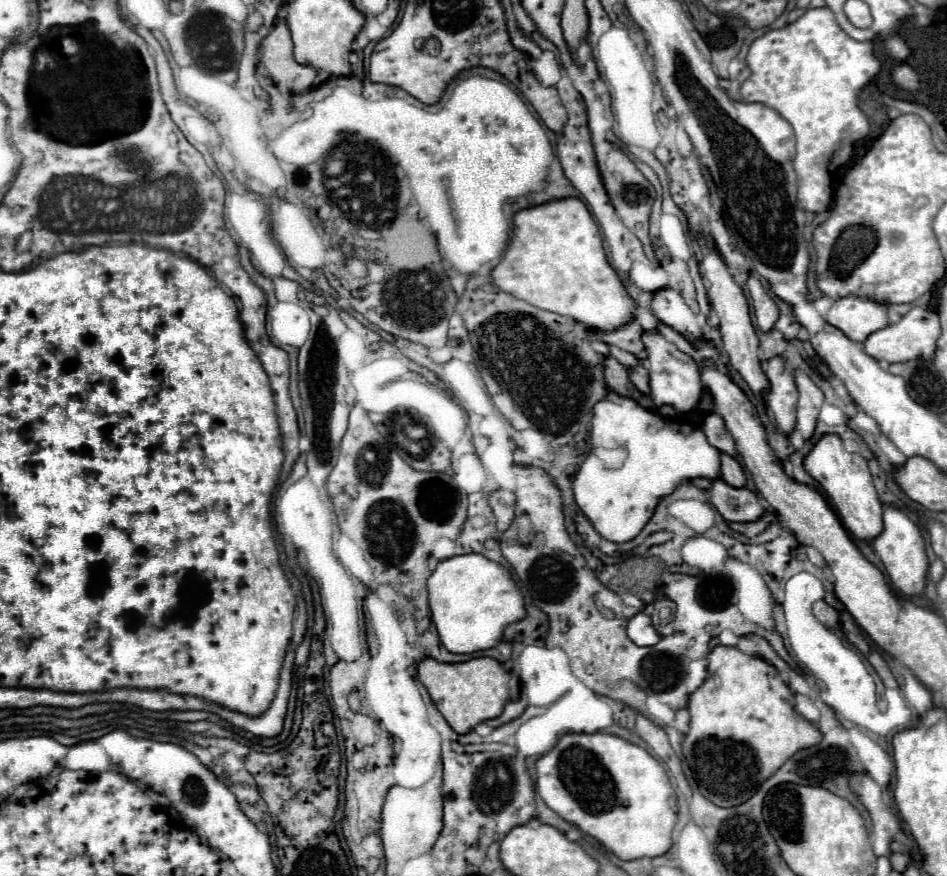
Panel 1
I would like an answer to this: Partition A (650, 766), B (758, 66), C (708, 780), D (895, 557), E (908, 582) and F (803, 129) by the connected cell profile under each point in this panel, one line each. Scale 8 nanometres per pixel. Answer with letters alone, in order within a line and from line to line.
A
B F
C
D E

